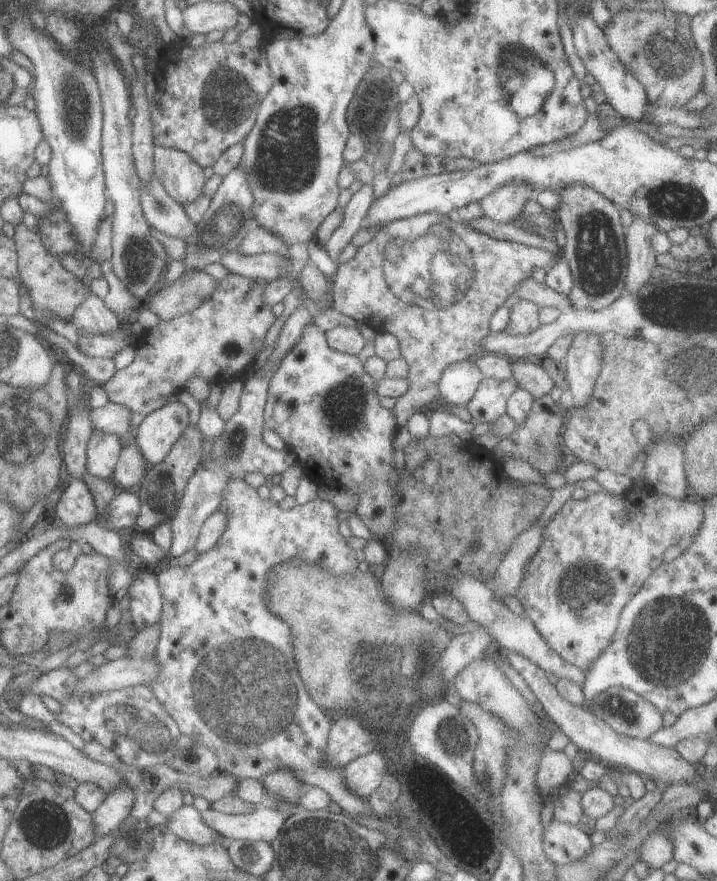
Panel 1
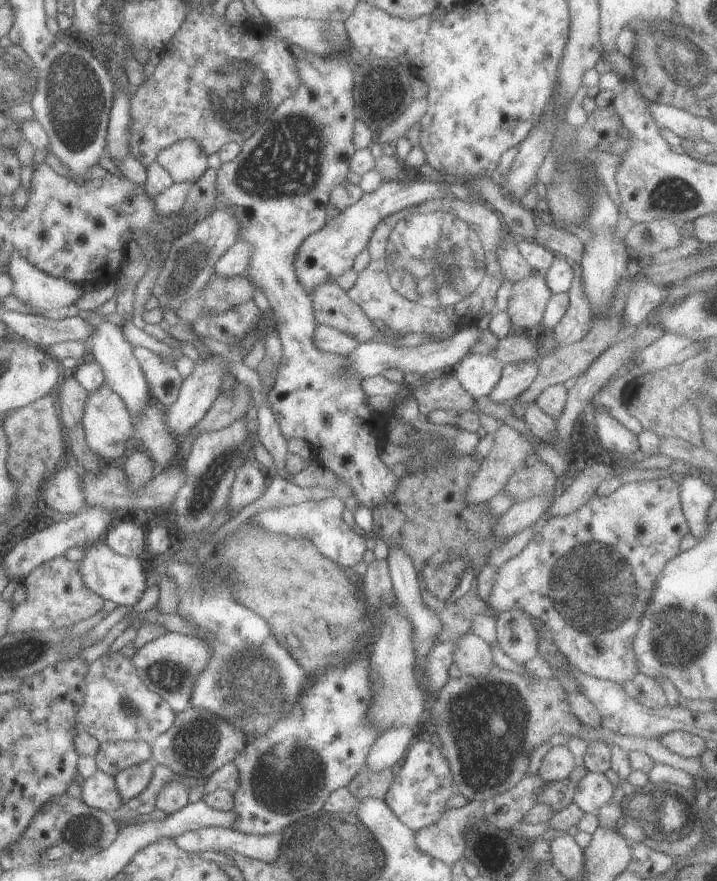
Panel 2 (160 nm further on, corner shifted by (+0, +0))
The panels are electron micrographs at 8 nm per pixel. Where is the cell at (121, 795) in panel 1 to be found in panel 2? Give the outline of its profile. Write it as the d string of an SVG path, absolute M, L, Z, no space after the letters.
M149 758L114 774L114 785L122 798L122 802L133 798L147 786L155 765L156 762Z

